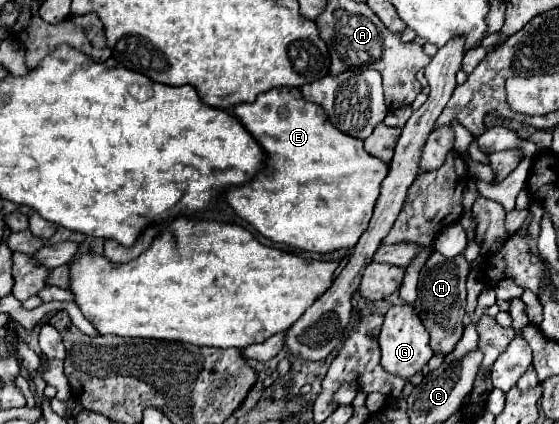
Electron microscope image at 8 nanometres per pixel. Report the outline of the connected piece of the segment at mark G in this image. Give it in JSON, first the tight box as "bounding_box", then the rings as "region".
{"bounding_box":[378,303,434,379],"region":[[[406,303],[394,305],[394,307],[388,309],[388,313],[384,315],[382,329],[380,329],[378,345],[380,345],[380,351],[382,351],[380,365],[384,367],[384,371],[398,375],[402,379],[410,379],[416,373],[420,373],[424,369],[424,365],[430,361],[430,357],[434,355],[434,351],[428,345],[428,333],[422,327],[422,321],[414,313],[414,309]]]}

